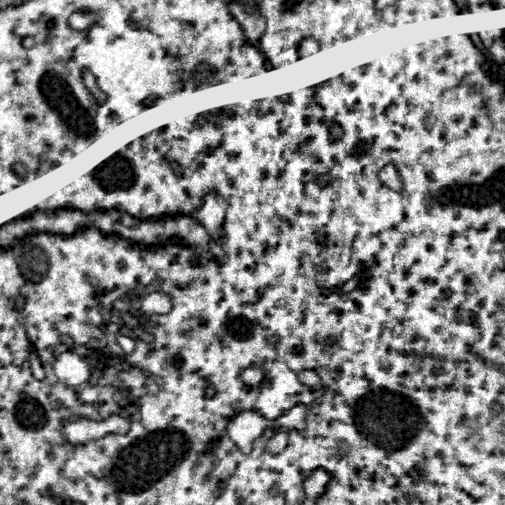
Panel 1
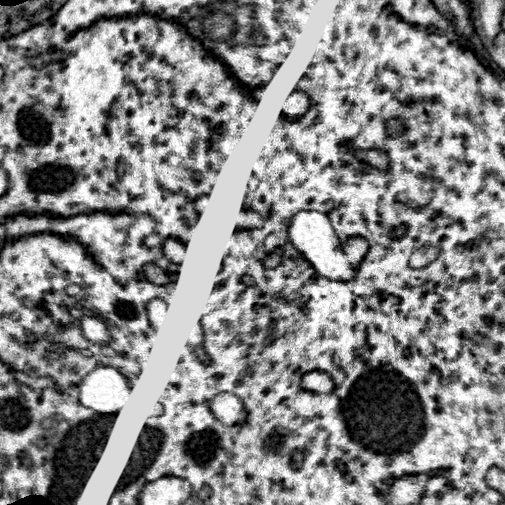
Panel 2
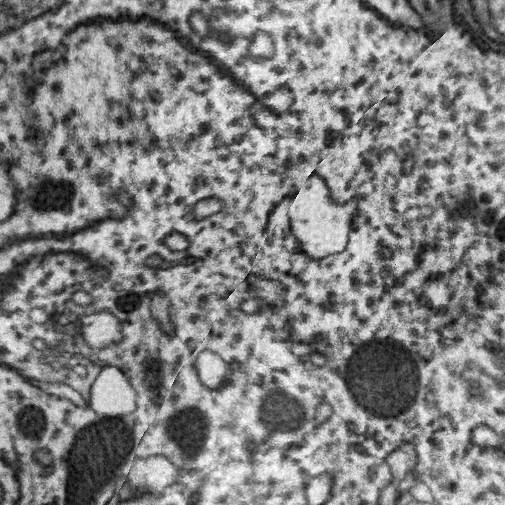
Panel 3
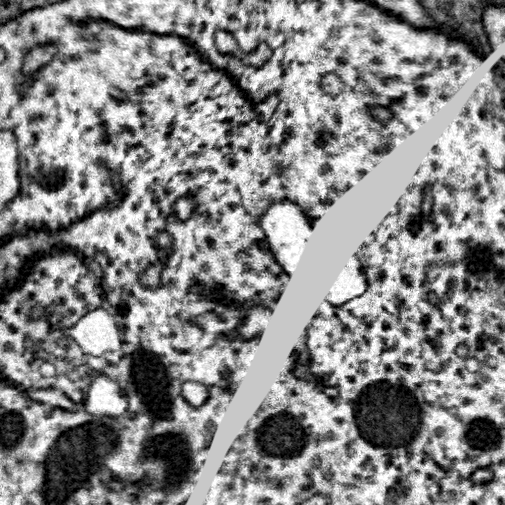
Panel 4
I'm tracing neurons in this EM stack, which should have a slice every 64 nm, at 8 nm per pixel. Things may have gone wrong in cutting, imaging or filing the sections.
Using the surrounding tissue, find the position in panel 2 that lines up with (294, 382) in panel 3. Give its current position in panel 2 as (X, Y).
(292, 411)

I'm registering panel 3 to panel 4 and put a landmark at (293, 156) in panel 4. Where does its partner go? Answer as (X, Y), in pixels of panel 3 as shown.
(306, 157)

